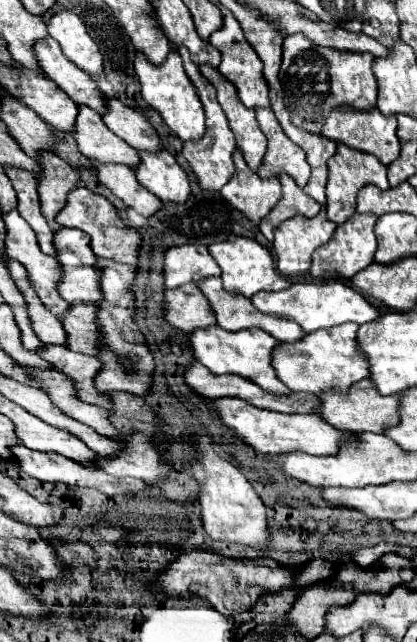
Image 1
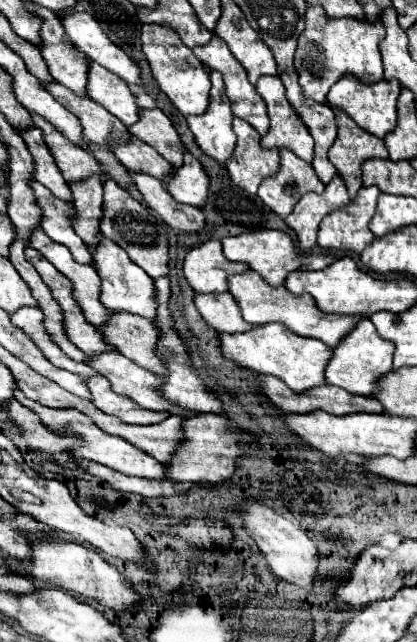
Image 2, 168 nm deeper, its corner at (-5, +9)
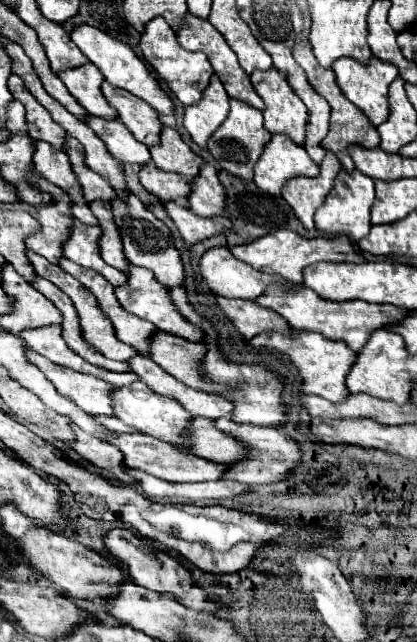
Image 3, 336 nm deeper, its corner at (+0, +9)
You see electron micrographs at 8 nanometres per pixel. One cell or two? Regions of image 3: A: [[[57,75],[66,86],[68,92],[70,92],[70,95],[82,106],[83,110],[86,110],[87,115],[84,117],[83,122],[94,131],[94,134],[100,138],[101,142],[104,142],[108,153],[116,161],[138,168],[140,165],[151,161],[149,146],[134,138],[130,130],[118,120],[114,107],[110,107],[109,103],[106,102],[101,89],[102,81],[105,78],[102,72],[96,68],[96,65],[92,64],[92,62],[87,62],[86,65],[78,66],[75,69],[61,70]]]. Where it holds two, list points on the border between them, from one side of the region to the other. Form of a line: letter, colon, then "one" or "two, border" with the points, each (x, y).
A: two, border (87, 115), (102, 117), (116, 118)

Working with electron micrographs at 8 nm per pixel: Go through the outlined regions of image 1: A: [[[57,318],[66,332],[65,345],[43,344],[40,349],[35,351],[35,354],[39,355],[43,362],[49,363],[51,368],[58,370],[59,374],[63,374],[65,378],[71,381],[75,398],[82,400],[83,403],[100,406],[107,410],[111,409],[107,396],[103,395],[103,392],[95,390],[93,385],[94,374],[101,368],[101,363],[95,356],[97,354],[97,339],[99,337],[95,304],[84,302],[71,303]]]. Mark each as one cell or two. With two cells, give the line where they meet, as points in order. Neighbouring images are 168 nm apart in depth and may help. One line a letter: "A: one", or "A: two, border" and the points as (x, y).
A: two, border (64, 346), (77, 352), (94, 356)

